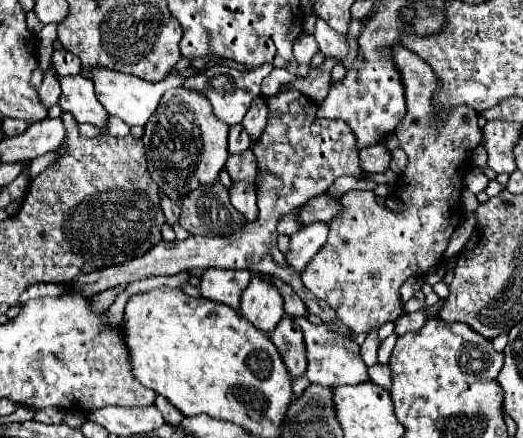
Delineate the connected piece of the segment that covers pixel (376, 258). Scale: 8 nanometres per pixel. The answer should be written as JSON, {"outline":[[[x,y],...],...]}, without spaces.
{"outline":[[[404,45],[392,47],[392,57],[396,63],[396,69],[400,71],[404,93],[406,93],[406,115],[396,127],[396,137],[400,141],[400,147],[408,155],[408,167],[400,178],[397,187],[397,198],[404,203],[402,211],[392,211],[376,201],[372,191],[348,191],[344,193],[340,201],[340,213],[330,221],[330,235],[326,245],[314,255],[314,259],[306,265],[302,271],[302,283],[306,289],[310,289],[318,299],[324,299],[338,315],[338,323],[330,323],[328,327],[340,335],[352,335],[368,333],[372,329],[382,327],[386,321],[398,319],[398,315],[404,313],[400,305],[400,285],[410,279],[428,273],[432,267],[436,267],[444,251],[448,247],[448,241],[456,227],[462,221],[462,189],[464,189],[464,169],[472,157],[472,151],[482,143],[482,129],[478,127],[478,113],[468,105],[458,107],[436,107],[434,103],[434,91],[438,91],[438,77],[434,69],[420,59],[414,51],[406,49]]]}

